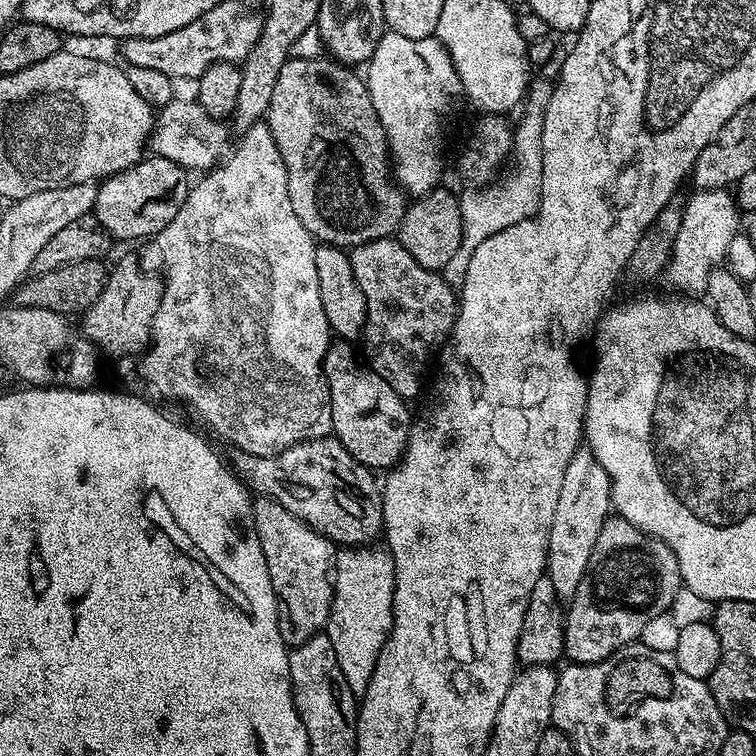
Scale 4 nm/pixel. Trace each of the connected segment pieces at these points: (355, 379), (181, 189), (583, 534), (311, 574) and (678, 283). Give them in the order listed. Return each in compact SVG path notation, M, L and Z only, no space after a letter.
M339 338L329 343L324 355L324 381L328 383L332 407L332 432L340 445L356 459L373 470L391 470L400 463L408 445L409 405L387 382L382 382L367 363L356 361L351 343Z
M155 154L131 164L125 172L115 172L98 184L94 209L96 221L109 237L120 240L140 240L159 234L178 214L182 202L188 196L189 173L179 164Z
M576 451L570 466L566 466L566 478L562 478L562 494L558 494L558 510L554 510L554 526L550 526L548 539L546 574L554 582L561 601L571 601L578 590L578 582L588 571L594 542L598 542L598 534L612 511L612 479L592 452Z
M253 499L252 524L256 527L258 542L262 542L262 554L266 554L274 594L282 605L280 633L285 644L295 646L328 623L334 587L330 579L334 572L333 545L277 500Z
M727 187L693 193L688 201L683 201L681 225L666 269L666 277L680 294L703 293L710 273L725 263L730 242L738 239L742 232L742 213L736 207L735 195Z

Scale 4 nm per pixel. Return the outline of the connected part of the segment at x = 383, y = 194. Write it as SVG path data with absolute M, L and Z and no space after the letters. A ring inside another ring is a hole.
M289 58L278 74L264 119L278 146L278 154L282 154L282 162L286 162L290 206L298 214L298 222L321 245L345 250L395 237L406 207L405 193L394 183L382 122L375 113L365 81L352 72L355 71L351 67L331 58Z

